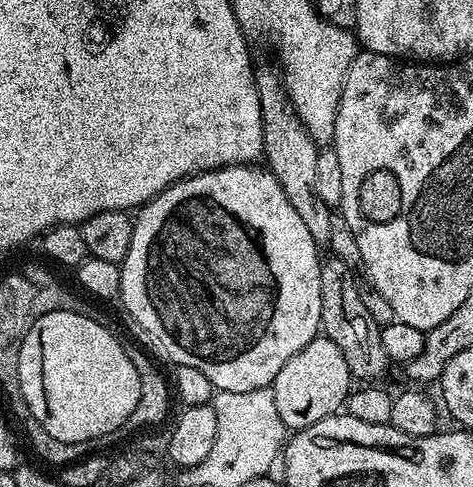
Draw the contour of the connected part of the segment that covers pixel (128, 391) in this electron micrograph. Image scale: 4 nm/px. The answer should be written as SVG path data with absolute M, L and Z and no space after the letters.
M54 311L42 315L33 329L25 333L19 350L17 373L28 416L43 426L50 436L65 442L89 442L103 435L115 435L129 413L137 409L137 401L141 397L135 359L127 356L126 349L109 328L102 327L83 311Z

